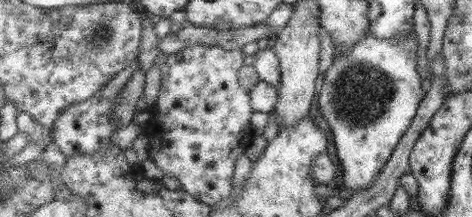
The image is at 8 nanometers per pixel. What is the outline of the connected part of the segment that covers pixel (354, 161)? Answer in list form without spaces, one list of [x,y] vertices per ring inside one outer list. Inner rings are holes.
[[[369,31],[351,52],[337,53],[333,64],[324,73],[318,103],[333,135],[343,173],[342,188],[351,189],[351,195],[363,191],[363,188],[370,187],[376,181],[418,114],[426,92],[421,89],[421,75],[417,71],[417,51],[419,43],[414,33],[409,38],[385,40],[374,37]]]

